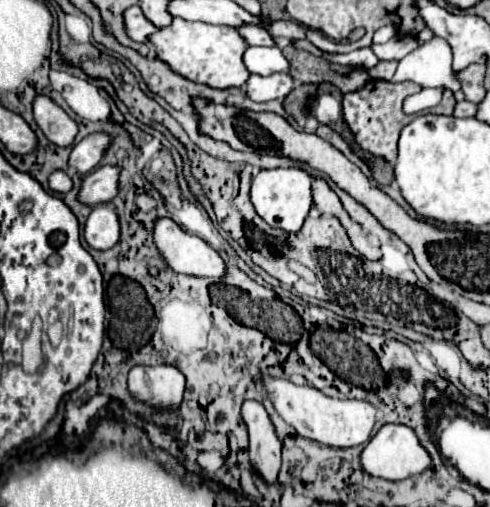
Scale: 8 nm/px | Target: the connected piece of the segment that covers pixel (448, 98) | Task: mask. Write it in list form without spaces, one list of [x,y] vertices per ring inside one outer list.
[[[446,90],[442,102],[440,102],[438,106],[434,106],[430,112],[432,112],[432,114],[446,114],[446,116],[452,116],[452,112],[454,112],[454,104],[456,104],[454,94],[452,94],[450,90]]]

